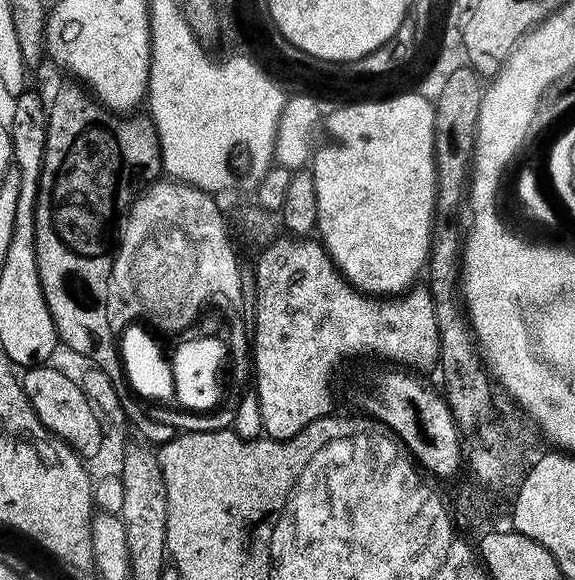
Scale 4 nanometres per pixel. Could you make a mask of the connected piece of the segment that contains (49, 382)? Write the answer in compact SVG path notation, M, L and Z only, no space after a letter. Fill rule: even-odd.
M40 365L32 366L24 372L23 386L39 421L52 435L57 435L82 457L95 454L102 441L103 423L79 384L68 380L49 365Z

